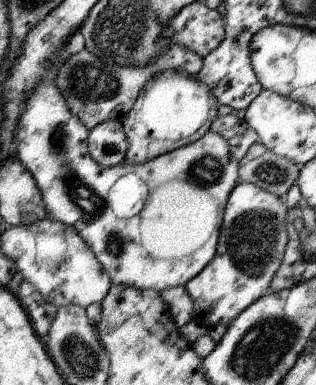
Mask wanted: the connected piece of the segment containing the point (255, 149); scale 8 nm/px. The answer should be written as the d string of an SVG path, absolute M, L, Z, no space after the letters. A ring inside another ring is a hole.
M254 142L238 164L240 164L240 182L256 184L258 188L278 198L290 192L300 174L300 166L296 166L290 158L274 154L260 142Z

